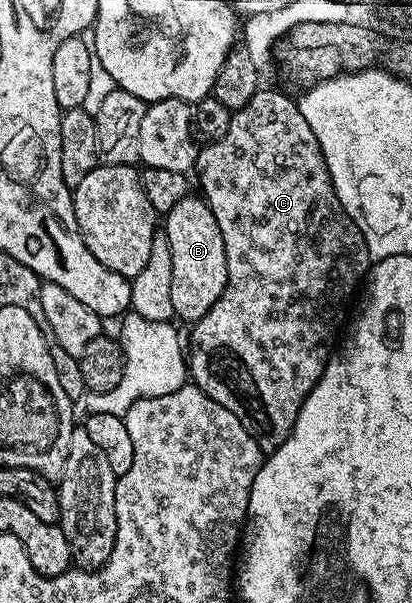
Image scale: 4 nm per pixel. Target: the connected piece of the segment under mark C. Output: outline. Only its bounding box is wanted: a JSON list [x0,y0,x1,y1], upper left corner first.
[187,88,371,455]

